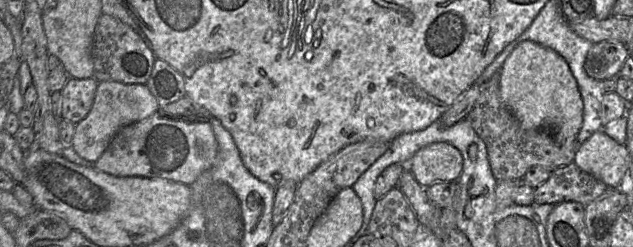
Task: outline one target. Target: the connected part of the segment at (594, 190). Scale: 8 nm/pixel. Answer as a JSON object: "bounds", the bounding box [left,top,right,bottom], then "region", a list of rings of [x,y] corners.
{"bounds":[534,162,608,206],"region":[[[572,162],[553,170],[543,184],[534,188],[534,203],[557,205],[575,201],[586,206],[608,189],[606,184]]]}

